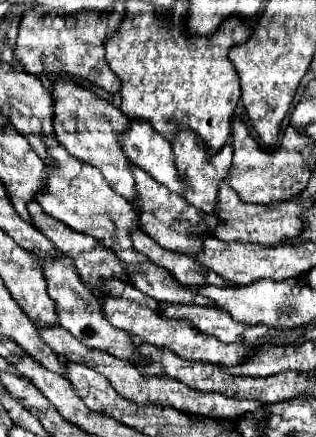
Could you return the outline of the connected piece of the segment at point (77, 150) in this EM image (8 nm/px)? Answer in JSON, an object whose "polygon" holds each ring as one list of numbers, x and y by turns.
{"polygon":[[55,78,51,94,55,98,53,128,59,144,63,144,63,148,71,156,87,162,89,166,99,168,105,180,109,182,109,186,123,198,131,200,135,196,135,180,129,170,129,160,117,142,117,136,127,130,129,118,119,108,115,108,109,100,99,98,89,88,77,86,67,78]]}

